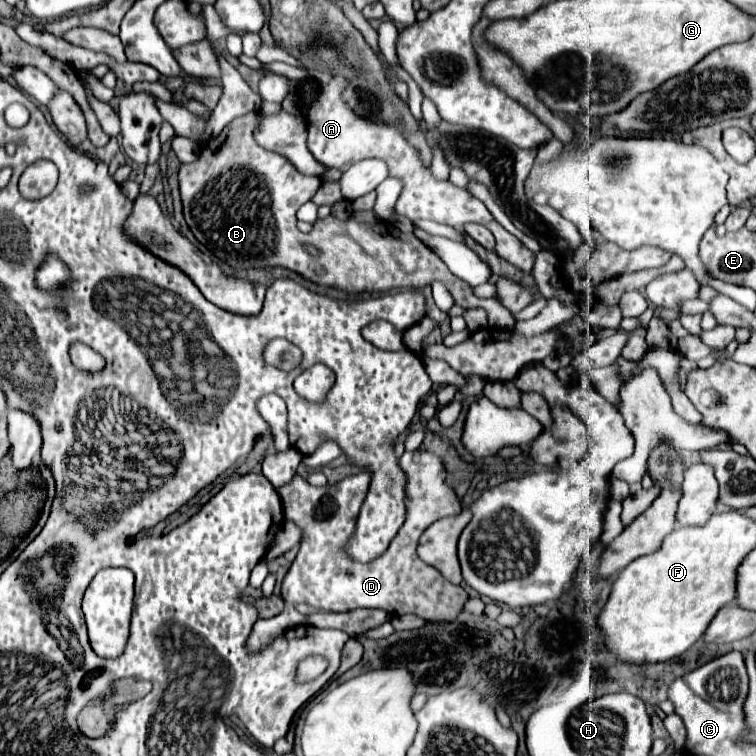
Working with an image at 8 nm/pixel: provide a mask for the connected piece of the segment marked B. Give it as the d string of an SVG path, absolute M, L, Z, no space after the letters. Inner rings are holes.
M251 111L249 115L241 115L233 119L227 127L227 139L219 145L217 151L209 159L203 155L195 163L183 163L179 167L179 191L183 199L183 215L193 231L195 239L203 243L213 255L217 255L223 263L233 267L235 271L243 269L267 269L267 267L283 267L299 273L303 279L313 281L323 287L337 287L345 293L381 293L391 289L417 289L421 291L421 279L437 279L441 281L447 291L451 293L453 301L463 309L481 307L487 311L489 327L493 329L509 329L515 325L513 315L497 301L497 299L479 299L473 295L473 289L455 277L447 265L427 247L423 245L413 233L403 233L387 221L379 225L359 225L357 221L349 219L345 223L333 219L331 215L313 225L311 233L301 233L297 229L297 209L307 203L319 189L317 177L307 177L299 173L283 155L275 151L265 151L259 143L253 141L253 131L257 131L257 113ZM305 245L317 247L319 255L309 255Z

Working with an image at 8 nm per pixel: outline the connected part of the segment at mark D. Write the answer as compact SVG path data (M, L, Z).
M423 451L421 461L415 461L413 453L403 453L399 459L399 467L405 469L407 475L405 523L389 543L391 547L387 547L385 555L369 563L357 563L351 559L351 565L339 565L349 535L353 535L355 531L359 507L367 493L367 471L345 477L339 483L325 487L313 487L295 473L291 483L277 489L285 517L297 523L297 527L303 531L299 553L281 585L281 595L287 603L307 603L315 609L325 611L377 607L389 611L389 615L413 613L425 621L457 619L469 595L461 585L449 583L435 567L421 561L415 549L421 533L437 519L459 515L461 503L455 491L451 487L445 487L445 467L437 455Z

